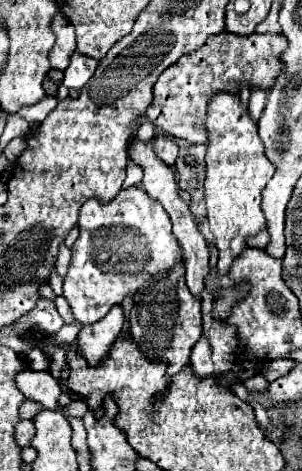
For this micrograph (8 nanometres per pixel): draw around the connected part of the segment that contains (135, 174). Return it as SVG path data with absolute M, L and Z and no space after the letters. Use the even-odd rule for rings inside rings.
M129 163L129 165L127 165L127 177L125 177L125 181L123 181L123 187L129 187L129 185L139 183L141 177L143 177L141 167L135 165L135 163Z

